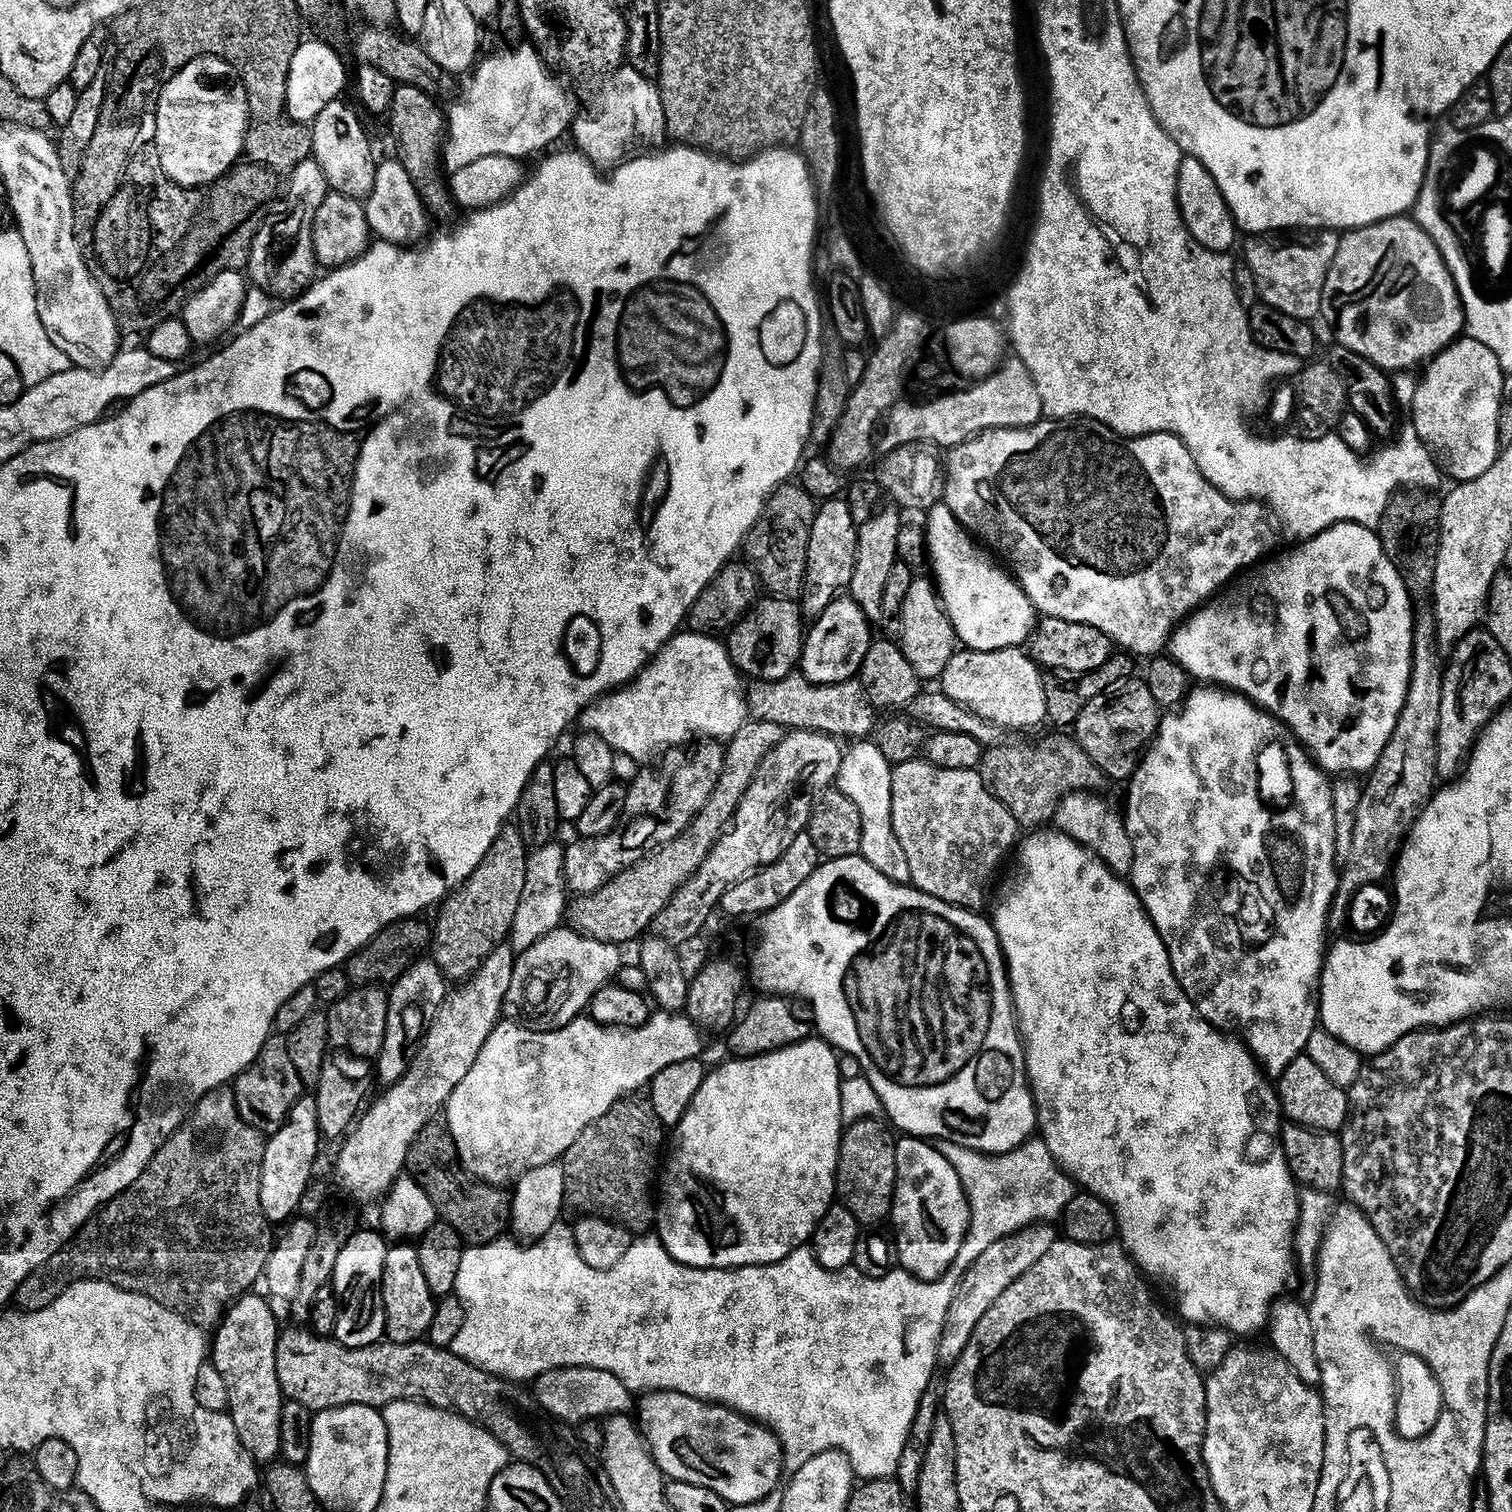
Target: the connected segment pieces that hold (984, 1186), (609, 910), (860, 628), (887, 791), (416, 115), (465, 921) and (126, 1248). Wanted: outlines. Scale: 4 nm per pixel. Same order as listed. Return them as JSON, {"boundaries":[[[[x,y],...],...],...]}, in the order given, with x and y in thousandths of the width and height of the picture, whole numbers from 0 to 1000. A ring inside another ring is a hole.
{"boundaries":[[[[689,753],[680,754],[675,759],[662,765],[653,765],[651,762],[645,762],[628,754],[618,755],[618,758],[622,761],[623,766],[626,766],[626,769],[631,771],[643,801],[643,807],[640,809],[640,815],[636,821],[636,827],[634,827],[634,832],[631,832],[630,839],[621,847],[608,847],[606,844],[603,844],[597,840],[589,841],[580,847],[571,844],[566,841],[565,838],[560,839],[558,841],[550,841],[540,834],[540,829],[534,824],[524,826],[524,829],[517,832],[517,835],[511,836],[499,836],[495,839],[457,839],[453,836],[449,836],[440,827],[436,817],[434,816],[421,817],[419,819],[417,827],[411,829],[411,833],[407,837],[403,837],[403,840],[393,840],[393,837],[388,837],[388,835],[384,831],[381,821],[378,819],[378,812],[371,808],[364,813],[360,817],[349,824],[341,819],[339,821],[336,820],[337,819],[331,819],[323,823],[308,825],[306,829],[306,837],[303,839],[301,856],[304,857],[307,862],[308,874],[298,893],[307,900],[314,902],[317,905],[320,905],[339,915],[353,914],[356,911],[368,905],[392,905],[406,909],[419,922],[448,921],[458,923],[460,926],[478,929],[479,931],[489,934],[490,937],[494,937],[495,938],[505,942],[515,951],[517,956],[519,957],[519,970],[522,974],[526,974],[531,968],[536,967],[536,964],[552,959],[561,962],[564,974],[569,979],[587,979],[592,977],[597,959],[599,958],[600,952],[602,951],[608,928],[610,927],[610,923],[612,922],[613,918],[618,914],[616,909],[618,909],[619,905],[620,905],[622,886],[628,869],[628,862],[631,861],[631,856],[636,845],[640,842],[640,839],[644,835],[647,835],[647,832],[649,832],[649,829],[652,829],[652,827],[655,827],[655,824],[657,824],[657,821],[671,815],[675,815],[676,813],[681,812],[682,810],[700,808],[703,805],[705,798],[708,798],[708,795],[712,792],[713,788],[709,778],[696,766]],[[476,886],[489,888],[489,894],[488,894],[489,901],[488,901],[487,915],[479,911],[476,914]]],[[[495,476],[491,483],[488,483],[488,485],[481,490],[479,510],[473,514],[469,530],[458,541],[458,545],[450,553],[435,560],[434,564],[431,563],[419,574],[413,574],[409,577],[403,585],[396,587],[391,593],[383,593],[377,601],[378,613],[401,624],[413,626],[417,622],[423,622],[432,613],[433,606],[443,597],[446,590],[457,582],[464,570],[468,569],[472,560],[487,540],[493,522],[496,522],[496,517],[499,517],[501,507],[519,490],[519,486],[519,481],[512,480],[512,478]]],[[[554,396],[543,407],[539,408],[538,413],[540,413],[534,416],[532,433],[529,435],[530,446],[537,452],[556,452],[567,449],[578,423],[577,413],[571,404],[563,396]]],[[[566,491],[559,497],[556,511],[553,513],[553,519],[557,526],[563,528],[570,538],[570,554],[568,565],[571,566],[578,575],[581,575],[592,585],[603,585],[602,570],[599,570],[599,565],[597,563],[597,557],[591,552],[591,541],[590,540],[590,509],[586,499],[581,496],[579,491]]],[[[271,56],[263,56],[261,66],[259,68],[259,73],[257,76],[257,81],[259,89],[263,93],[263,104],[265,108],[269,110],[269,114],[274,120],[278,125],[278,130],[280,131],[280,137],[285,144],[296,144],[300,139],[302,139],[301,134],[298,130],[297,124],[287,119],[285,114],[286,111],[290,110],[291,101],[293,93],[293,89],[295,86],[295,77],[288,71],[288,64],[279,59]]],[[[341,546],[334,547],[325,562],[321,565],[320,569],[316,573],[316,575],[313,575],[312,580],[293,596],[290,601],[291,606],[287,608],[284,634],[294,642],[297,649],[309,649],[319,640],[321,634],[324,634],[327,627],[338,620],[340,604],[343,604],[343,597],[345,597],[345,589],[348,587],[348,573],[350,565],[351,562],[344,554],[344,548]]],[[[151,718],[142,720],[141,722],[136,724],[130,729],[130,732],[125,735],[116,750],[104,760],[103,765],[99,769],[99,771],[97,771],[95,776],[91,778],[83,788],[76,791],[73,796],[68,797],[66,801],[61,806],[58,807],[56,812],[39,828],[36,828],[24,841],[19,841],[17,846],[14,847],[9,853],[10,864],[14,868],[30,866],[30,864],[35,862],[47,849],[50,849],[53,847],[69,847],[84,854],[91,854],[99,858],[102,861],[110,864],[110,866],[115,866],[115,869],[123,872],[128,877],[136,880],[142,879],[148,872],[149,866],[158,860],[159,857],[166,855],[169,853],[167,851],[169,849],[171,850],[173,849],[176,840],[176,835],[181,825],[181,817],[180,817],[181,812],[181,810],[178,810],[176,803],[173,800],[173,790],[172,789],[175,756],[175,749],[168,747],[168,745],[165,745],[157,737],[155,722]]]]}

